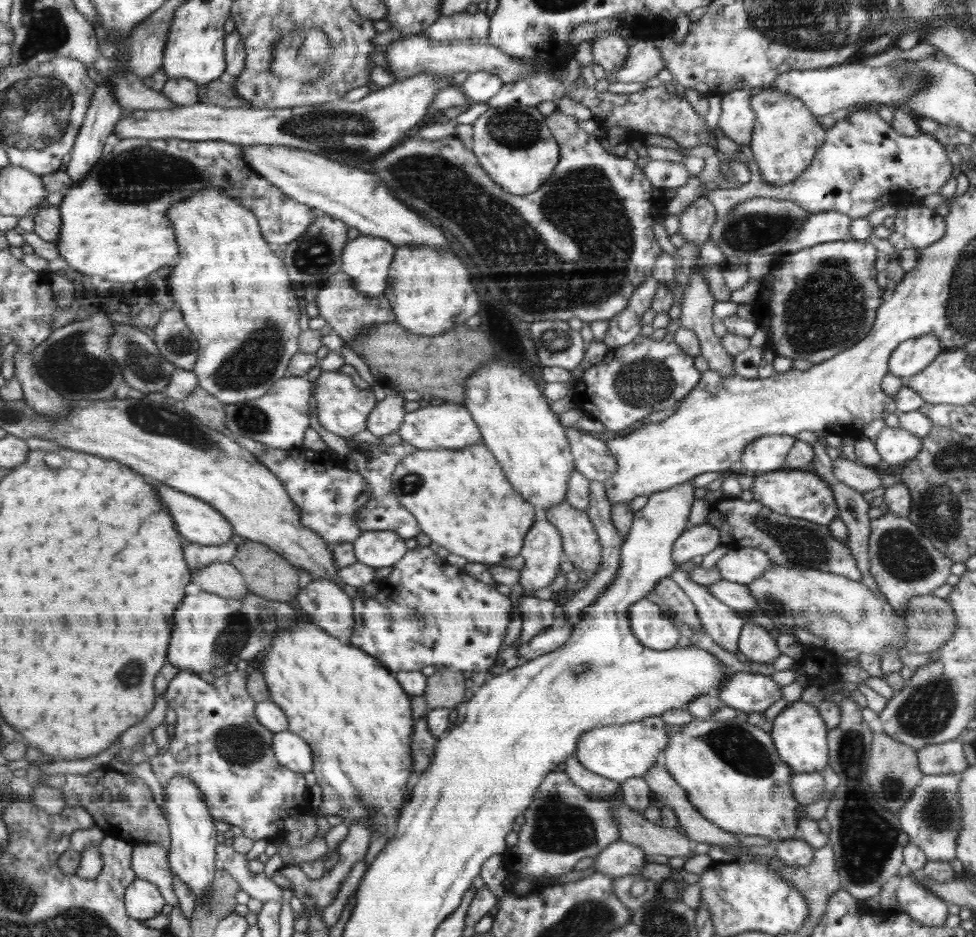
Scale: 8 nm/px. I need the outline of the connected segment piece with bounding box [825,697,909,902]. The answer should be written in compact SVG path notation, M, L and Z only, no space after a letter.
M844 697L839 706L841 719L838 726L827 731L827 743L829 746L828 767L838 775L838 787L832 794L832 800L828 804L825 820L830 824L828 833L829 843L832 845L834 860L838 874L840 875L840 889L854 896L856 900L865 902L880 896L882 885L892 879L902 869L903 850L909 843L908 835L902 831L898 813L890 812L882 808L876 801L872 789L867 780L867 762L871 750L873 732L868 723L862 717L862 708L850 697Z

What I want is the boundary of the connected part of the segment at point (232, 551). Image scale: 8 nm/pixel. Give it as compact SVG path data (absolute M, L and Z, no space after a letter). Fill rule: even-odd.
M187 541L184 544L184 559L190 572L195 572L199 568L204 568L213 562L229 562L236 555L237 544L230 541L219 546L204 546L197 542Z

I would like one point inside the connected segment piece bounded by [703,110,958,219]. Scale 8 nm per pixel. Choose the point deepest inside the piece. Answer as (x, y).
(863, 163)

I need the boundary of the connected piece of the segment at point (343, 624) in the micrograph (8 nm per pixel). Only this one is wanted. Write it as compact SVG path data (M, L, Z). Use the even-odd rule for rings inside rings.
M312 579L297 594L300 614L338 640L349 640L355 620L350 595L328 579Z

